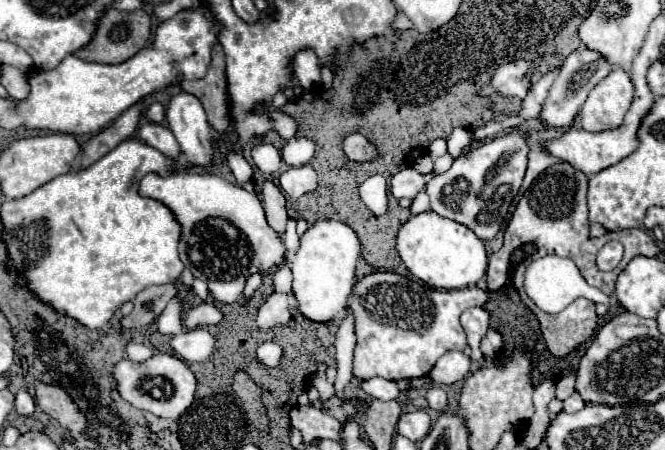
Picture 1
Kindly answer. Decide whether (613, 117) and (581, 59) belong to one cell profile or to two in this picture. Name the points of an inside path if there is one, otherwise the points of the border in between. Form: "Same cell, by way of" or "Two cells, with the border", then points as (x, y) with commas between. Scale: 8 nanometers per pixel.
Two cells, with the border (577, 121), (579, 109), (585, 102), (585, 99), (587, 99), (591, 89), (601, 79), (609, 75), (614, 68)

